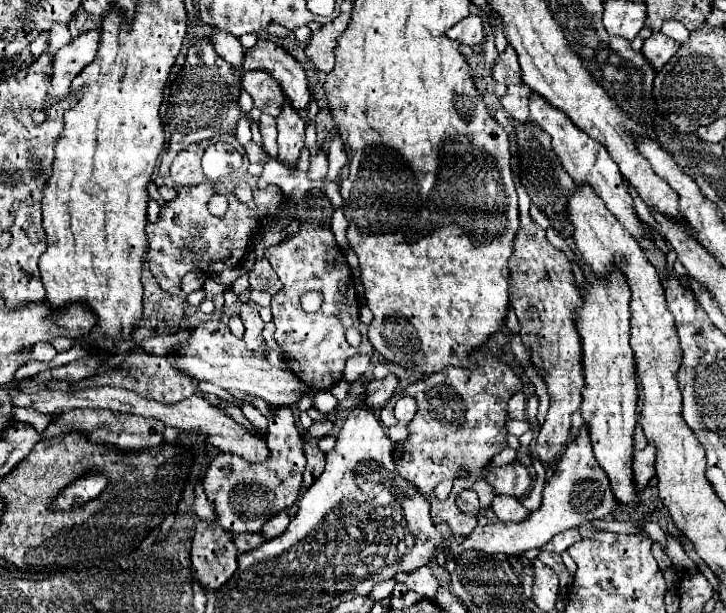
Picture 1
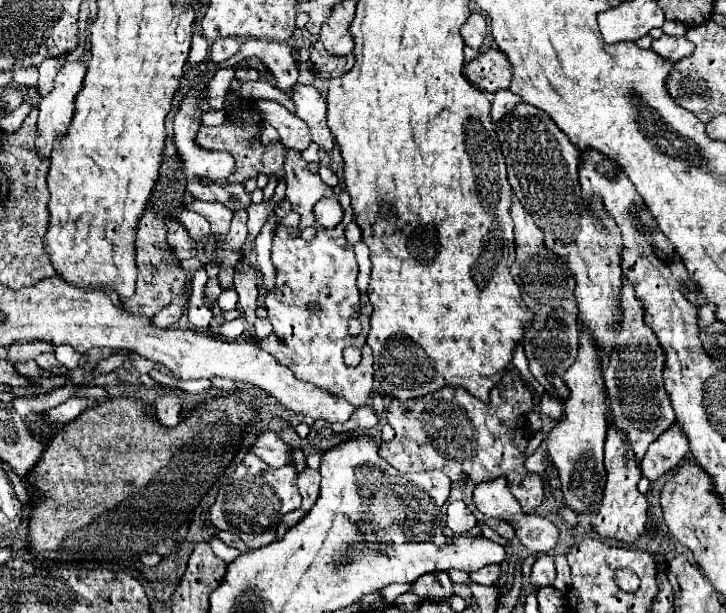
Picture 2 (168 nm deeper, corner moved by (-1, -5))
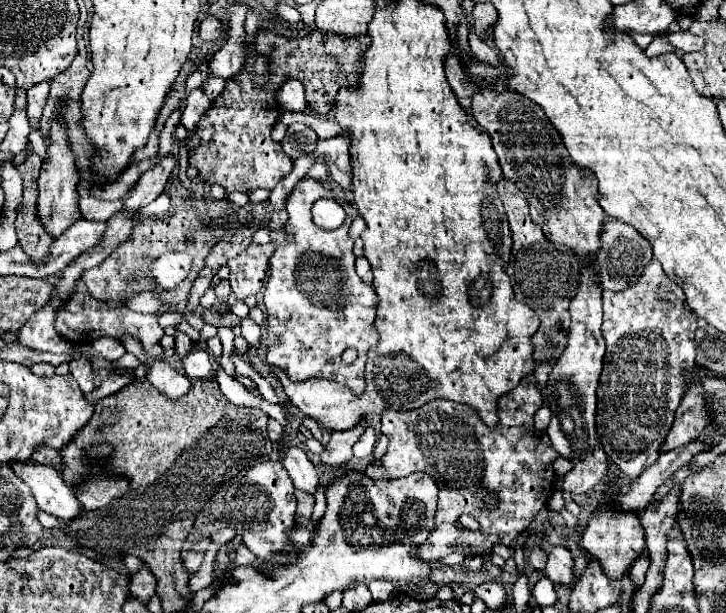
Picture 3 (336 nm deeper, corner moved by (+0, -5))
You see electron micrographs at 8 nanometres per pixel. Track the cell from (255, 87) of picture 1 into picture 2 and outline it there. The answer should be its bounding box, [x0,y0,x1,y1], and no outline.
[257,100,311,152]

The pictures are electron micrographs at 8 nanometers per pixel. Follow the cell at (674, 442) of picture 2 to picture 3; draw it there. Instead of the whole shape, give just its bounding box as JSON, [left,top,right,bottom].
[660,390,708,452]

